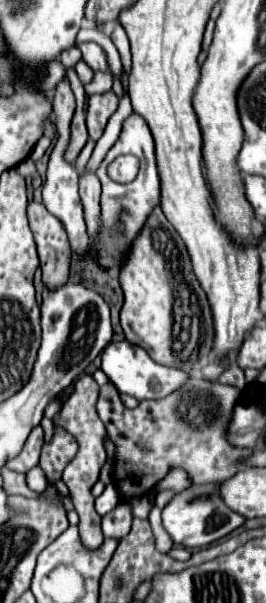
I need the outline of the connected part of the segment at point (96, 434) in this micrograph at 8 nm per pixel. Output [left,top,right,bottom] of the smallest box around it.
[55,375,107,551]

